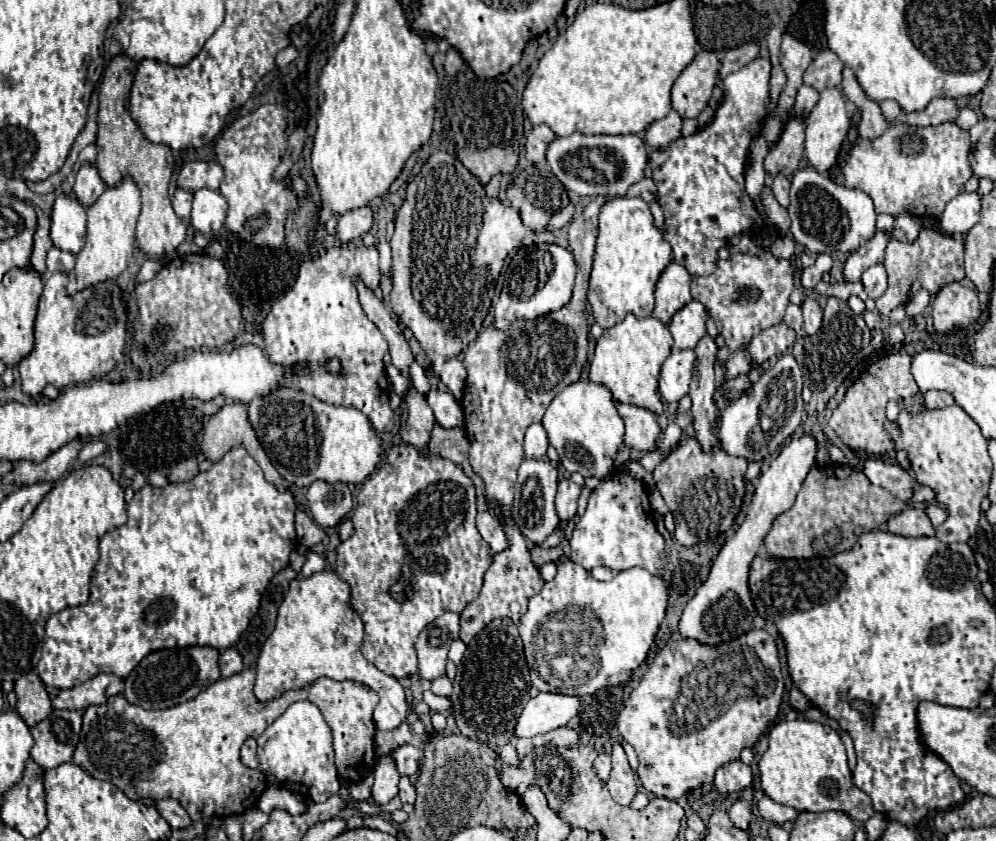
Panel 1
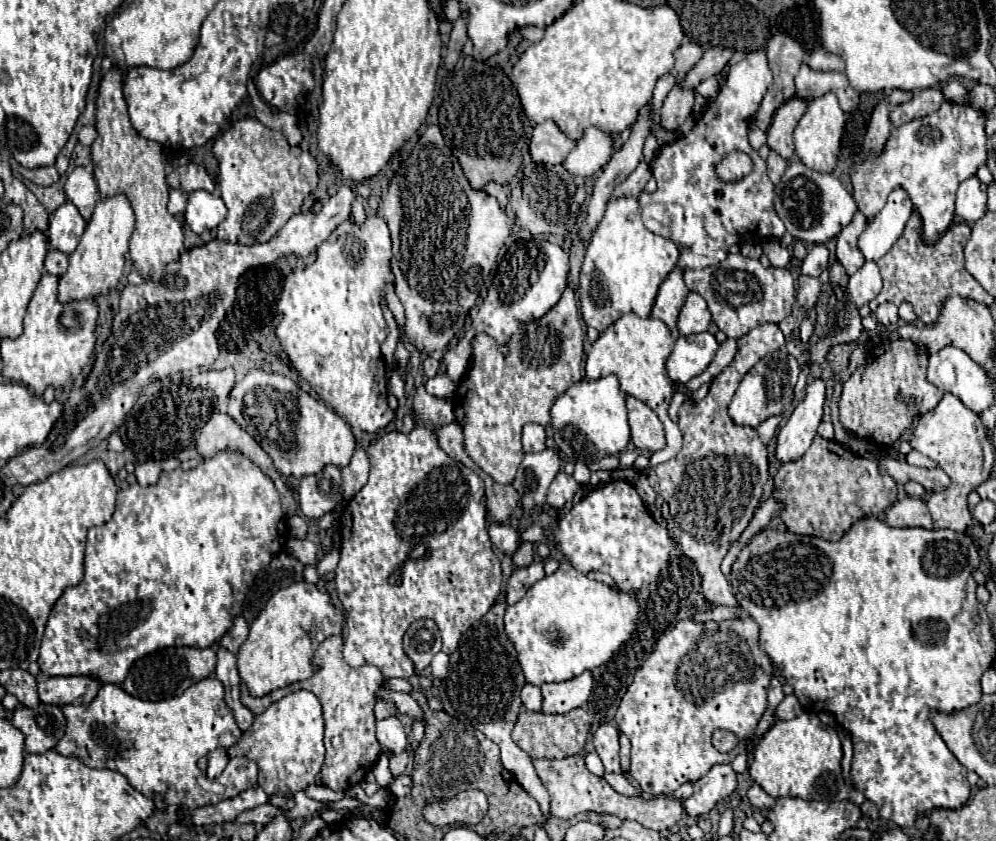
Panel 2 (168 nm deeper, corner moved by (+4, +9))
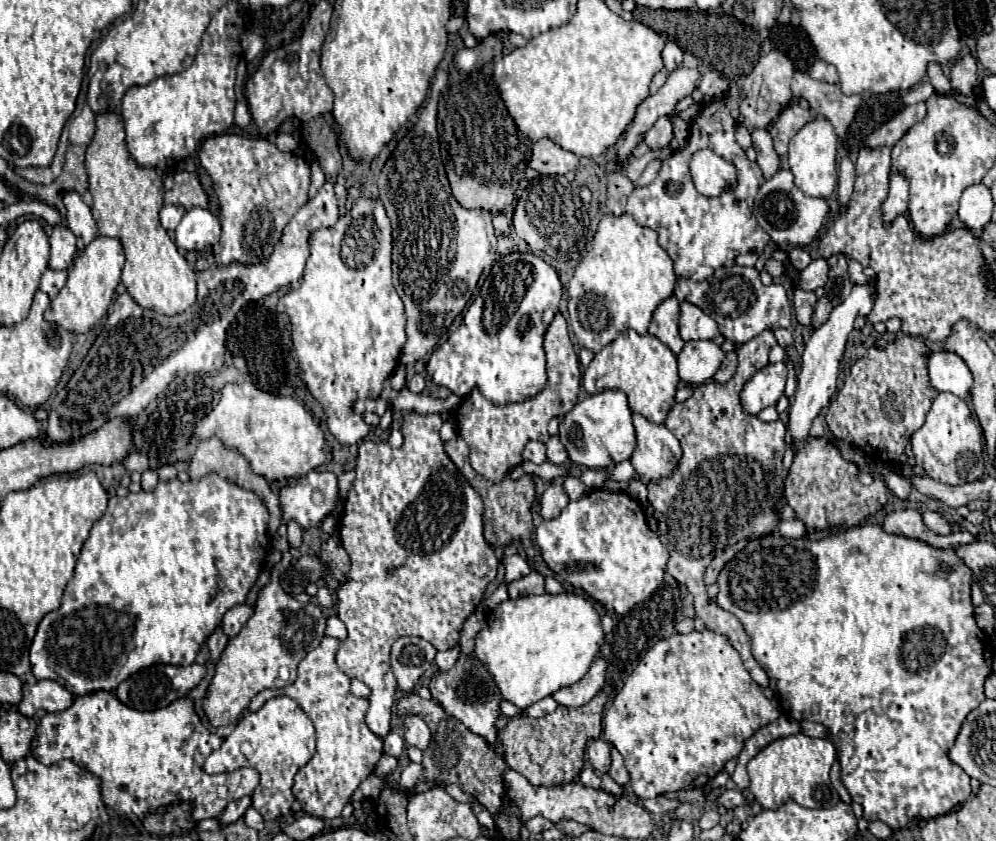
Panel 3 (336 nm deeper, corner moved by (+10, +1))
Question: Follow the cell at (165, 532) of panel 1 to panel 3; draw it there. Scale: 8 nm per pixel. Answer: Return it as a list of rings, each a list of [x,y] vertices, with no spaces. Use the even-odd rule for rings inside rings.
[[[209,473],[207,477],[203,477],[199,481],[181,483],[179,479],[175,479],[169,483],[157,483],[157,487],[153,491],[139,491],[139,493],[129,493],[127,497],[113,497],[109,501],[109,507],[107,507],[103,519],[99,519],[93,525],[89,539],[85,541],[85,545],[81,549],[81,555],[75,565],[75,575],[71,577],[71,581],[65,587],[61,607],[47,613],[37,627],[35,639],[31,643],[31,653],[29,653],[35,679],[51,679],[51,681],[65,685],[65,689],[69,689],[73,695],[87,695],[87,693],[93,693],[99,689],[115,691],[117,685],[121,681],[125,681],[129,675],[133,675],[139,669],[145,669],[149,665],[155,665],[155,663],[191,665],[195,661],[197,651],[203,645],[203,641],[207,641],[211,631],[215,627],[219,627],[225,611],[235,605],[245,603],[249,589],[257,581],[259,571],[265,561],[265,553],[271,545],[271,541],[267,537],[267,519],[269,519],[267,507],[255,493],[245,491],[239,485],[221,479],[217,473]]]

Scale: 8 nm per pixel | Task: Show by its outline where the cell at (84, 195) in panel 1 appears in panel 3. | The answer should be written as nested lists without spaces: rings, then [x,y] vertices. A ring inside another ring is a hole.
[[[65,193],[63,197],[65,207],[67,207],[67,227],[73,231],[77,237],[77,249],[85,249],[93,237],[97,237],[97,227],[95,219],[91,215],[91,207],[83,203],[83,199],[77,193]]]

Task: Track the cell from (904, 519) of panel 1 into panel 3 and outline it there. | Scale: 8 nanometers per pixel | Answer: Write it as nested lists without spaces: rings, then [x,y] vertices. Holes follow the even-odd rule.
[[[915,509],[889,513],[885,517],[883,529],[887,533],[891,533],[891,535],[903,535],[903,537],[909,537],[909,539],[917,539],[917,541],[923,541],[923,543],[927,543],[931,547],[939,547],[939,549],[966,545],[972,543],[976,538],[971,533],[967,533],[967,531],[951,533],[949,537],[935,535],[931,529],[925,527],[921,513],[915,511]]]

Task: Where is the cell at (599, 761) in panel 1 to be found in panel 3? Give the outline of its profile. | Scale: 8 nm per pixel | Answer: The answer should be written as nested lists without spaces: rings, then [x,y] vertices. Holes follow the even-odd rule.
[[[585,767],[585,769],[581,771],[581,775],[579,775],[579,783],[585,785],[585,787],[593,787],[593,789],[597,789],[599,783],[601,783],[601,779],[595,775],[595,771],[593,771],[591,767]]]

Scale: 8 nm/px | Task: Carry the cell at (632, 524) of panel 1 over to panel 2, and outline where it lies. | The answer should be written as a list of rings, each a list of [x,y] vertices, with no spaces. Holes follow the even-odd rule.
[[[611,481],[585,495],[557,523],[553,531],[565,559],[581,573],[603,571],[613,577],[619,589],[635,593],[655,581],[669,561],[673,541],[667,529],[653,521],[631,481]]]

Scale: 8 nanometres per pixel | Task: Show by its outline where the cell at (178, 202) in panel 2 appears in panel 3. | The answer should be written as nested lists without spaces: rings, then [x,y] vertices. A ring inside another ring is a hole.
[[[165,205],[161,209],[161,225],[167,229],[167,231],[175,231],[175,227],[179,225],[179,221],[183,219],[185,215],[185,209],[181,205]]]

